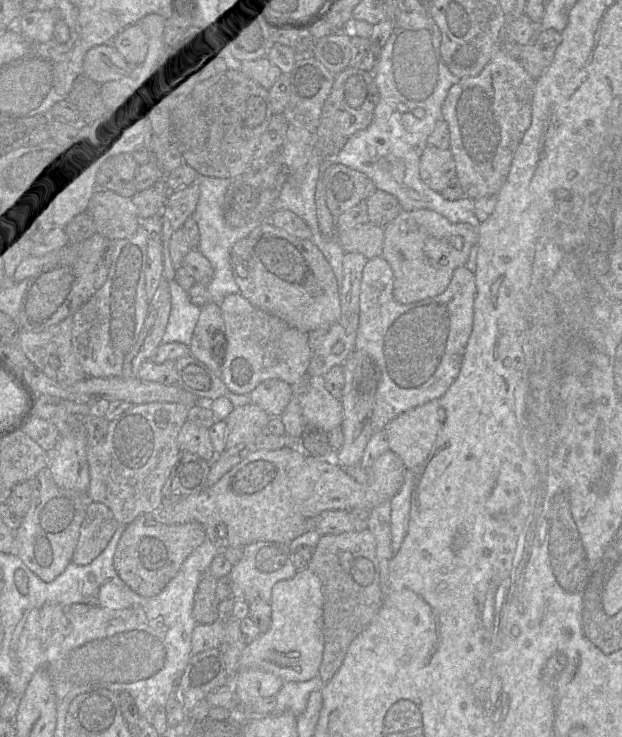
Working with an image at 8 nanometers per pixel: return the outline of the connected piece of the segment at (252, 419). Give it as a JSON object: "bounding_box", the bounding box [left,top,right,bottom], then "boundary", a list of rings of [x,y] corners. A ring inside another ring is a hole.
{"bounding_box":[226,402,270,456],"boundary":[[[252,402],[235,407],[226,418],[226,449],[238,450],[242,456],[257,450],[254,449],[255,439],[267,428],[270,418],[268,413]]]}

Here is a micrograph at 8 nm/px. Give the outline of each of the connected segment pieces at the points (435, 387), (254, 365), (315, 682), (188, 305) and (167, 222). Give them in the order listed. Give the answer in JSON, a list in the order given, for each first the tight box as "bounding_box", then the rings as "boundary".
[{"bounding_box":[355,256,476,432],"boundary":[[[383,256],[369,259],[362,273],[360,315],[355,350],[369,355],[380,371],[371,417],[373,432],[380,432],[400,414],[441,398],[457,379],[473,330],[476,298],[475,274],[467,266],[454,271],[446,290],[435,297],[412,304],[398,302],[393,295],[394,275]]]},{"bounding_box":[219,292,313,395],"boundary":[[[240,292],[227,295],[219,305],[227,340],[222,359],[222,380],[230,393],[249,395],[268,379],[283,380],[291,386],[299,382],[307,372],[313,355],[307,332],[260,309]]]},{"bounding_box":[276,676,323,717],"boundary":[[[319,676],[305,682],[285,682],[276,695],[276,713],[292,713],[298,717],[305,711],[310,694],[320,691],[323,685]]]},{"bounding_box":[162,281,201,345],"boundary":[[[169,281],[171,294],[171,312],[162,343],[180,342],[190,345],[201,307],[193,304],[188,291],[176,281]]]},{"bounding_box":[160,183,199,243],"boundary":[[[197,183],[170,191],[166,204],[160,213],[160,235],[162,243],[170,243],[173,233],[184,226],[191,217],[199,200]]]}]

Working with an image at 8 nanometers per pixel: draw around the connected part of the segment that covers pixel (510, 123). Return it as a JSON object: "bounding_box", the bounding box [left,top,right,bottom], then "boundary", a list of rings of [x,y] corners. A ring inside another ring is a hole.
{"bounding_box":[441,47,535,199],"boundary":[[[498,47],[479,74],[461,78],[449,89],[441,111],[449,129],[449,149],[455,162],[456,177],[463,188],[464,196],[478,199],[497,195],[503,186],[513,155],[531,124],[534,87],[535,79],[528,74],[518,59],[507,56]]]}

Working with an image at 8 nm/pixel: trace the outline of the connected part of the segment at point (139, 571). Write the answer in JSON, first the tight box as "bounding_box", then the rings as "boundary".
{"bounding_box":[113,513,205,598],"boundary":[[[153,513],[143,514],[125,526],[114,554],[113,566],[133,592],[151,598],[164,590],[186,558],[205,540],[205,529],[198,522],[167,525],[157,521]]]}

